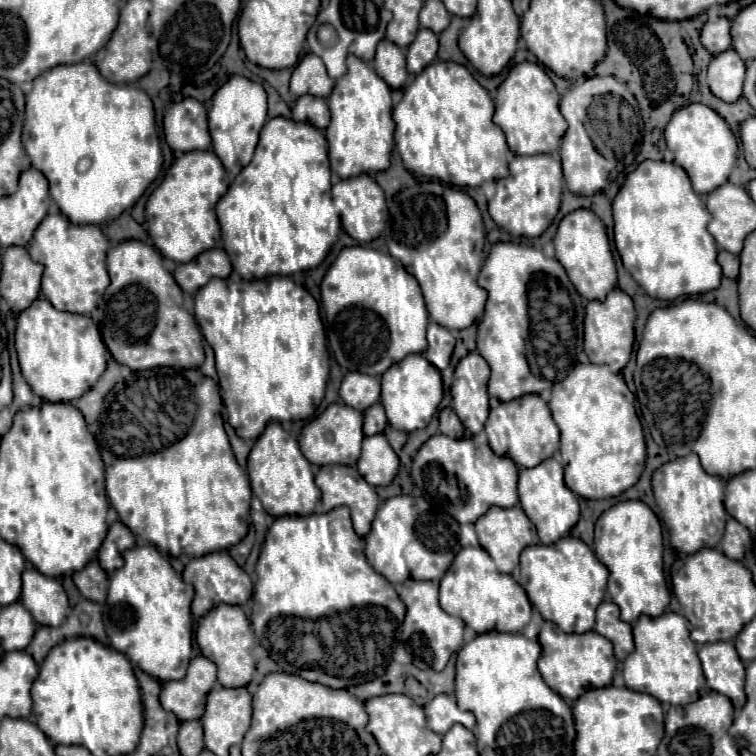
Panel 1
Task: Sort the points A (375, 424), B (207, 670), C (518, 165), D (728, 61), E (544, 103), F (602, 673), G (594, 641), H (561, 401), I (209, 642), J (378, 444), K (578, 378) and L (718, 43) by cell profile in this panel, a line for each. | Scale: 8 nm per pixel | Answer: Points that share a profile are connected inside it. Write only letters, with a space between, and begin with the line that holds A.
A
B
C
D
E
F G
H K
I
J
L

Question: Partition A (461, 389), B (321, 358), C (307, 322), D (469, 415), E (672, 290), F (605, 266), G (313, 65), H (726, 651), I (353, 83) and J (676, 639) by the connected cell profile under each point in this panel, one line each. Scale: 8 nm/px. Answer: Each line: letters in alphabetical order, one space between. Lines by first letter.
A D
B C
E
F
G
H
I
J

